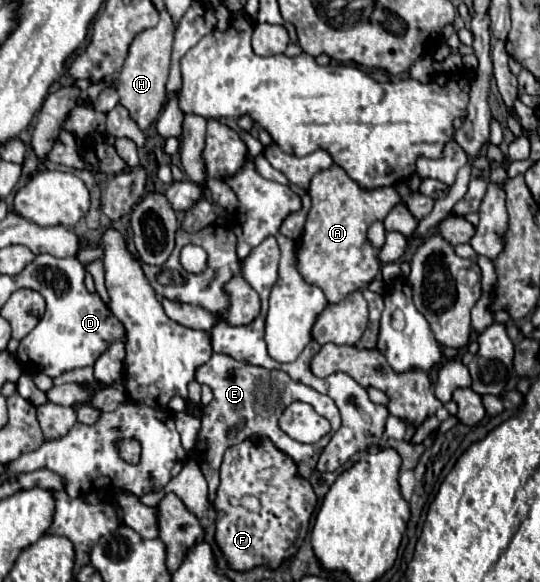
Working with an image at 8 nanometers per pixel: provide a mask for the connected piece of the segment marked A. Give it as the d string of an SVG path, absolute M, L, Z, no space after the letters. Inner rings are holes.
M337 165L311 179L309 195L313 207L307 215L303 237L297 241L297 267L309 285L325 291L329 303L341 303L349 293L365 289L379 273L379 249L373 249L367 239L367 229L373 221L385 219L387 213L401 201L401 195L395 187L365 191Z

